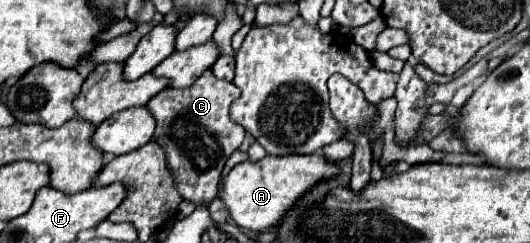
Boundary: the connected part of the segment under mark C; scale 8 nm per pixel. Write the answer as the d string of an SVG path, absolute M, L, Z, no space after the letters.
M206 69L188 89L164 89L146 103L146 109L156 119L154 141L164 149L168 171L184 201L194 205L214 201L224 163L244 139L244 127L228 117L228 107L238 93L240 89L234 83L222 81Z

